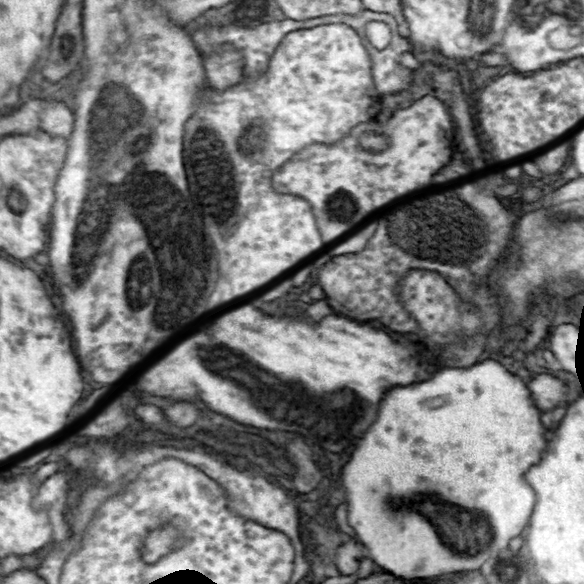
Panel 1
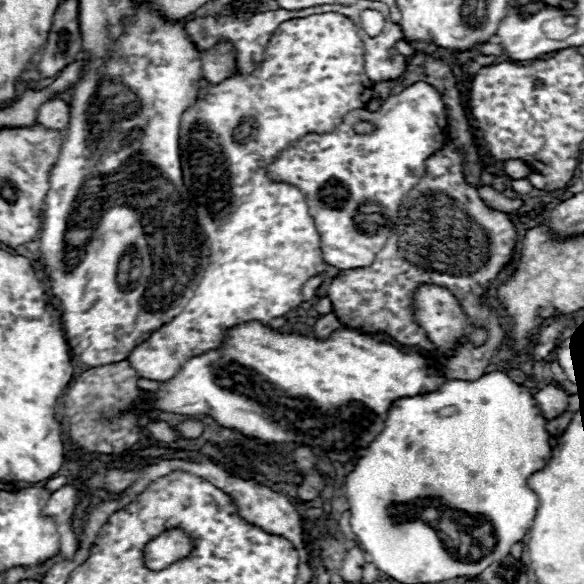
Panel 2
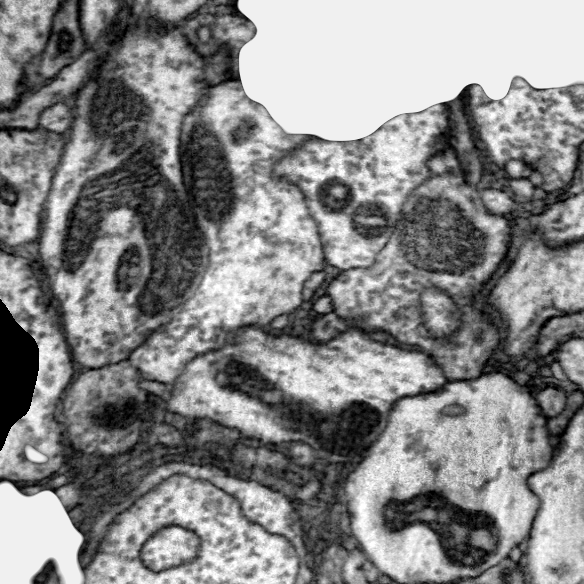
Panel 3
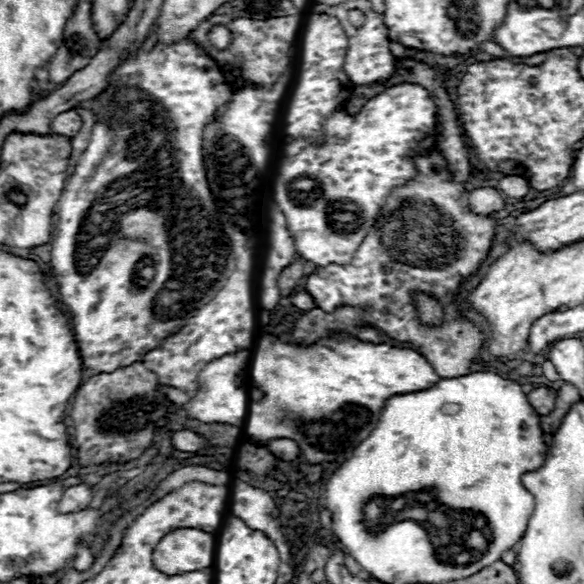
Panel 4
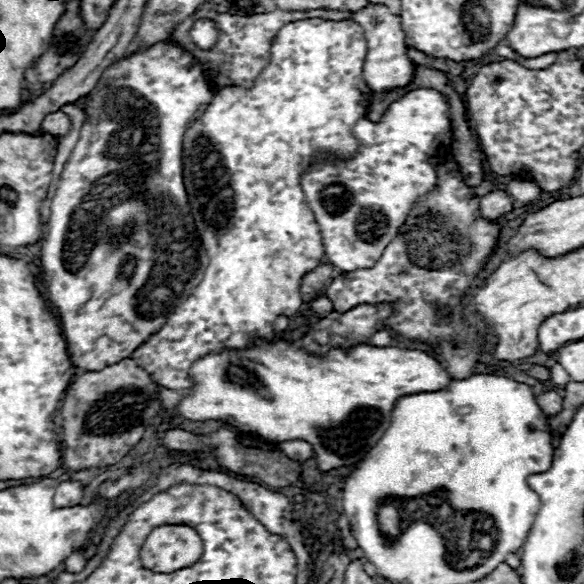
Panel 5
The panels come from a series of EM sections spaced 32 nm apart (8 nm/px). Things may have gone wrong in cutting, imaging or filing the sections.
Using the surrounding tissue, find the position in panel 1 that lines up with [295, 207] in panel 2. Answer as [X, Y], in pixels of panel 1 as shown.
[302, 219]

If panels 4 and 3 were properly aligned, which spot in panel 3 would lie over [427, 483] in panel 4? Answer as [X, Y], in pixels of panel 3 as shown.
[438, 485]

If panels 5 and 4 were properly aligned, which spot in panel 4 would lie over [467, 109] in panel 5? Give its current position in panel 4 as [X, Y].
[456, 107]

